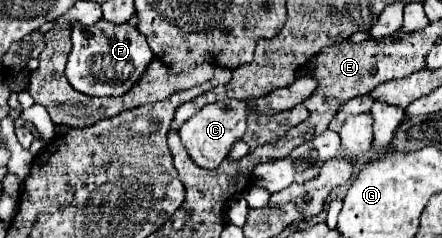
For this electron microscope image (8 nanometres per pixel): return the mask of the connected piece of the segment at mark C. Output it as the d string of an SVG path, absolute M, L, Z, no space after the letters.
M223 99L223 101L217 101L213 105L205 105L203 109L199 109L199 113L195 113L179 129L183 147L187 149L187 153L191 155L191 159L199 167L203 167L203 169L215 169L227 157L231 145L243 137L243 133L245 133L245 119L247 119L245 101Z

